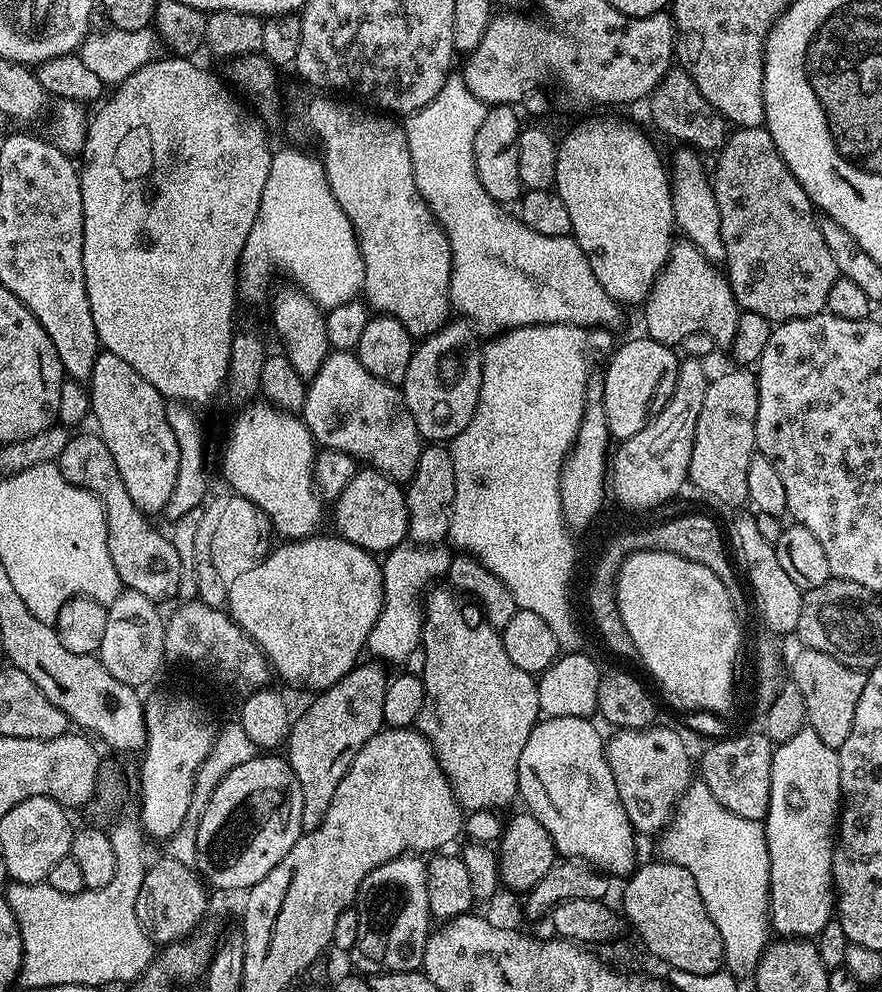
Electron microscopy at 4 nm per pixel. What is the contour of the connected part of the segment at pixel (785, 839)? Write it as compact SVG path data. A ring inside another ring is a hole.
M807 726L786 743L775 745L770 770L770 806L762 823L770 854L768 919L771 931L777 937L815 938L822 926L833 919L832 850L841 807L837 749L826 746L826 742L822 742L822 738Z

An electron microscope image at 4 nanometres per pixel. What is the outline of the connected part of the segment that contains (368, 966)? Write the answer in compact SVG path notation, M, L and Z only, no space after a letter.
M405 854L370 870L362 878L354 907L358 914L358 942L354 942L350 959L357 973L415 972L423 965L434 917L430 910L428 865L419 855Z

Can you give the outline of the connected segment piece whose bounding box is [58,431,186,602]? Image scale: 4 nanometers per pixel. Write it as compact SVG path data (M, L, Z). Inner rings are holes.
M80 432L69 435L66 450L62 450L58 461L62 474L72 484L87 488L102 502L104 517L108 523L108 545L110 546L110 562L114 562L114 570L118 570L118 578L125 589L146 594L146 598L163 602L167 596L176 596L180 591L180 579L186 571L186 564L180 561L180 552L151 524L149 517L130 498L122 474L118 474L118 465L114 463L114 454L106 450L106 442L95 432Z

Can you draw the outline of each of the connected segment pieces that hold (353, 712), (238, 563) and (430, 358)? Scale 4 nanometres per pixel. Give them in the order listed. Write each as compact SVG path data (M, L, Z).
M357 663L342 679L334 682L334 686L325 688L315 697L316 701L292 721L292 731L286 741L286 759L298 778L298 786L302 786L304 832L322 826L334 790L338 790L338 782L342 782L358 750L362 750L365 742L385 727L382 702L386 699L390 676L384 673L383 663L364 663Z
M233 492L225 493L203 507L192 540L197 597L212 607L227 603L229 588L236 577L260 564L272 546L271 524L265 512L249 499Z
M460 318L449 321L413 349L400 389L425 441L451 441L469 424L477 408L482 360L480 340L475 329Z

